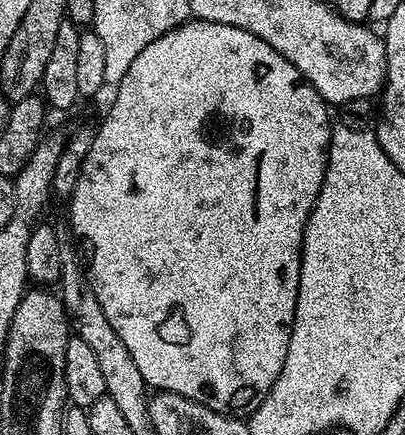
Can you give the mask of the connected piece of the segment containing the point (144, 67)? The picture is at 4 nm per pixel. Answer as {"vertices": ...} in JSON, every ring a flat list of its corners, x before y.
{"vertices":[[188,19,184,25,179,25,173,31,161,35,161,39,153,39,153,43,149,43,149,47,145,47,145,51,141,51,141,55,137,55,137,59,133,59,129,71,125,71,119,84,114,86,113,93,115,93,115,98,112,99,111,106,108,107,107,114,103,117,103,122,95,129,93,147,89,147,89,155,85,155,83,174,77,179,77,187,69,198,69,204,71,204,69,224,76,242,81,246,87,278,91,280,93,287,93,295,97,295,97,300,101,303,101,311,105,311,105,319,109,319,109,323,113,326,113,331,117,331,121,343,125,343,129,355,133,355,133,363,137,363,137,371,141,371,143,381,152,390,185,395,218,413,250,415,262,403,265,395,269,395,273,383,277,383,277,375,281,375,281,367,285,367,285,355,289,351,289,339,295,322,297,291,301,279,303,232,315,206,317,195,321,191,321,183,325,179,327,170,327,149,331,145,333,128,332,114,331,117,327,114,329,106,323,100,323,96,305,79,305,75,301,75,301,71,297,71,297,67,293,63,289,63,289,59,285,59,285,55,281,55,273,47,269,47,269,43,265,43,265,39,257,39,257,35,249,35,249,31,241,31,241,27,229,27,225,23,198,19]]}

